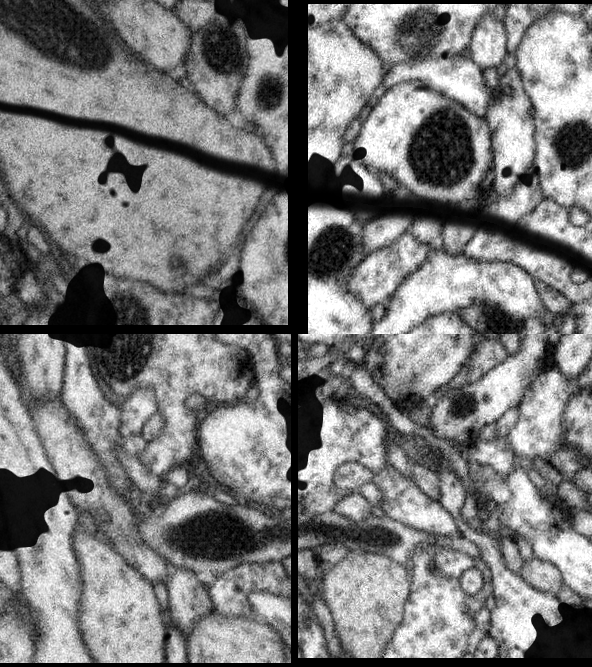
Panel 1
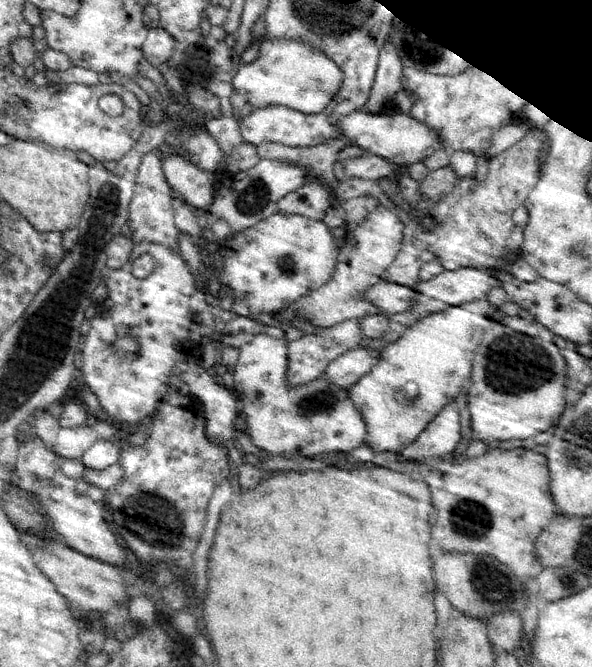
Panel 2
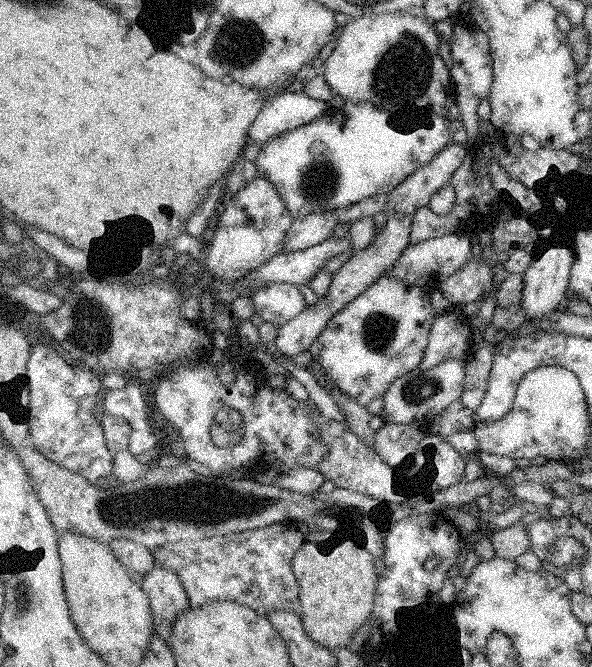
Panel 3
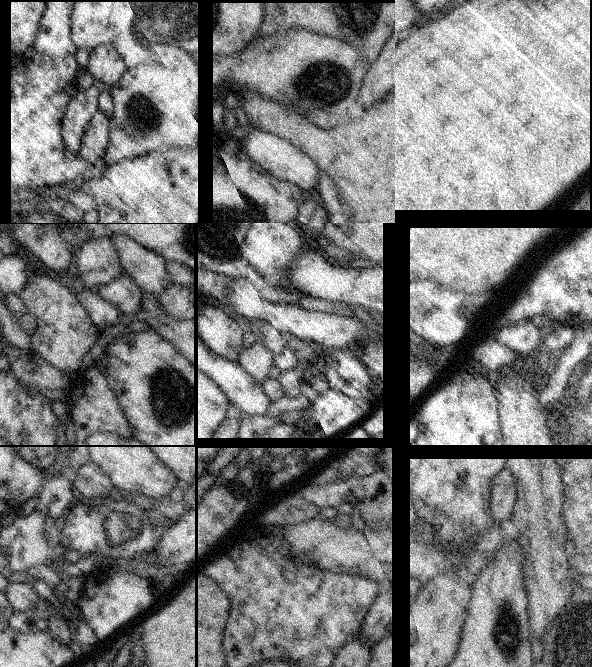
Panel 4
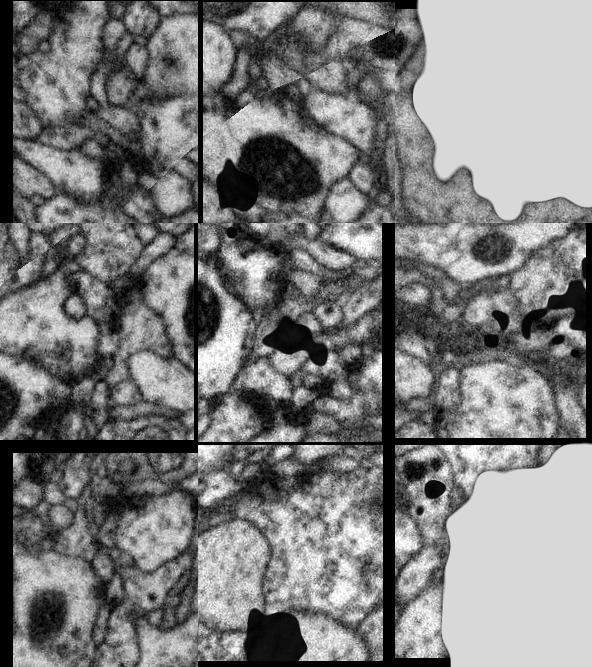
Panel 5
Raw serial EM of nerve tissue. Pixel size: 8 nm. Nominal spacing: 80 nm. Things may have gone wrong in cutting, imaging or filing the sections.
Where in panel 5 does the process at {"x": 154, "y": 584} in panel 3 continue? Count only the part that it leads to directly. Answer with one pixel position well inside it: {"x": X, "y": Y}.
{"x": 375, "y": 629}

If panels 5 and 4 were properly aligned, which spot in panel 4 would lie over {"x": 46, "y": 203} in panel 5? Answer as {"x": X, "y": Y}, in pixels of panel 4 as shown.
{"x": 8, "y": 258}

